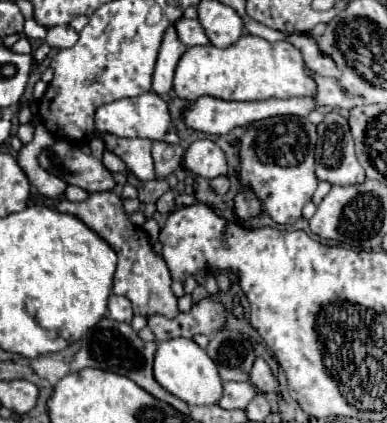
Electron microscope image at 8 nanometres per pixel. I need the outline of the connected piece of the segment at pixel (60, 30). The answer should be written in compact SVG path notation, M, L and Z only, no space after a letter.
M57 25L57 27L49 27L47 29L47 37L45 41L55 47L55 49L67 49L73 47L77 43L77 31L69 25Z

